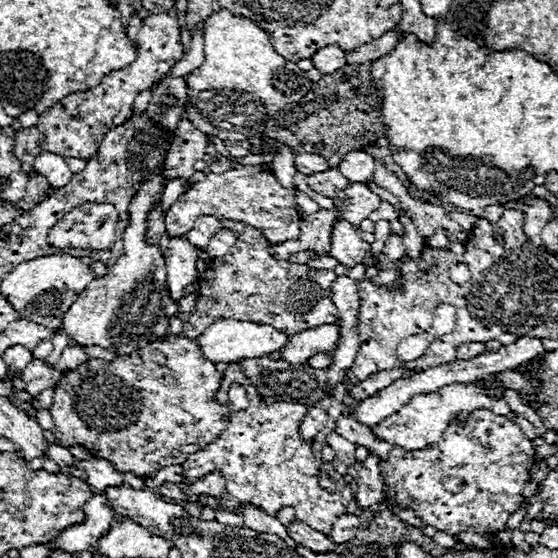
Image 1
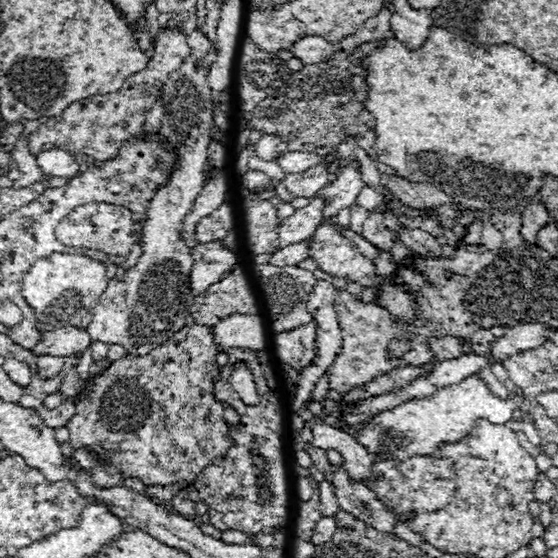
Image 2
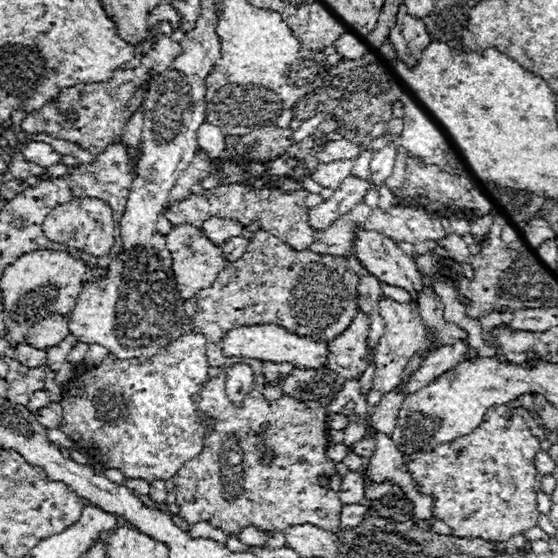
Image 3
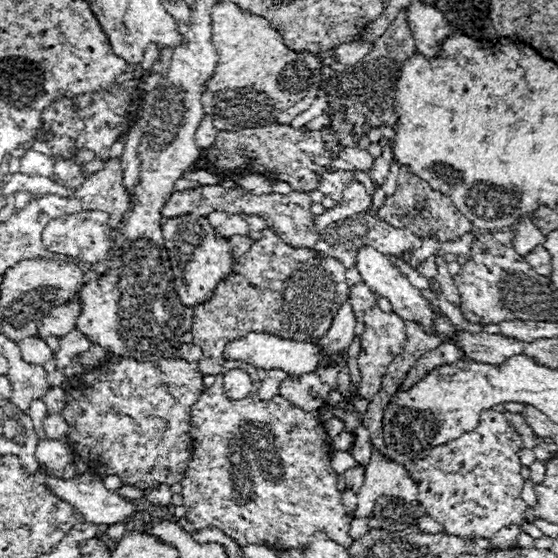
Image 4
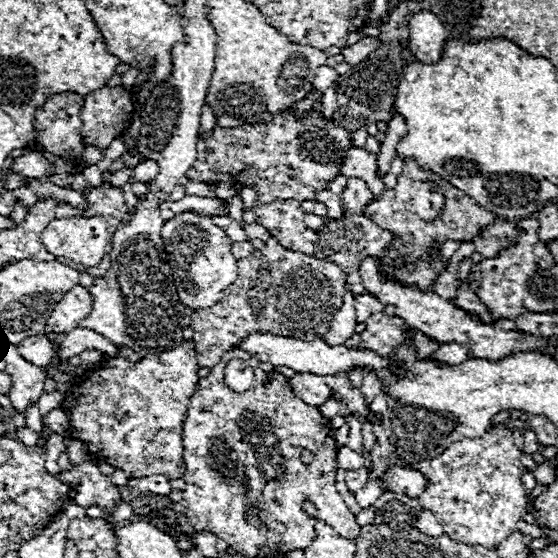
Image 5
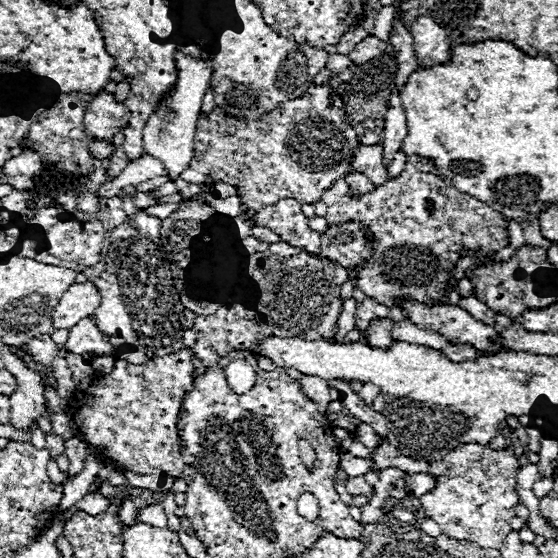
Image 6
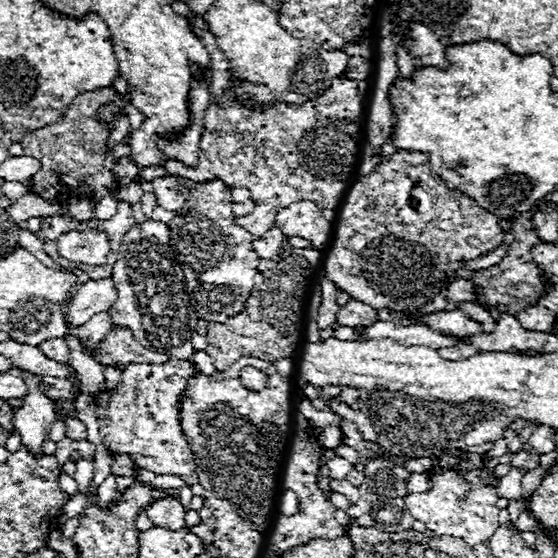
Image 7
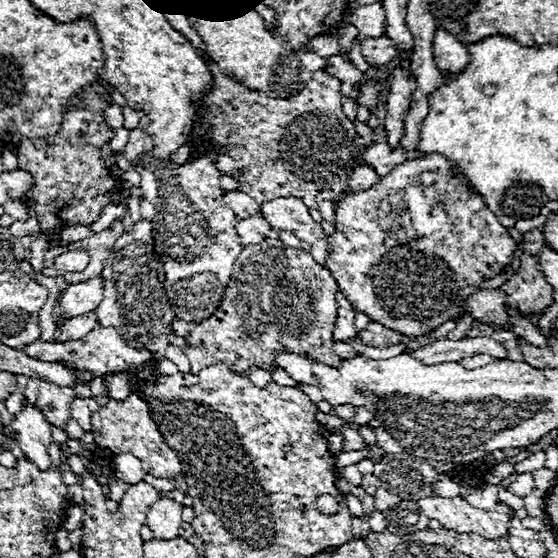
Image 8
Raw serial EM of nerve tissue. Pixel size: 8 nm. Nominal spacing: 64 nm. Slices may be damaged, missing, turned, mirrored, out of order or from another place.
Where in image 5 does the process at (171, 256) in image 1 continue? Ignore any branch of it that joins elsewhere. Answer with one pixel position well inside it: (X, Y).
(203, 266)

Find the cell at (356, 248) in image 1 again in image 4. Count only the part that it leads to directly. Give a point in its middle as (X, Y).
(380, 272)

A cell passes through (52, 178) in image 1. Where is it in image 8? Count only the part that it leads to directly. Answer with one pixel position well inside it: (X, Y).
(13, 185)

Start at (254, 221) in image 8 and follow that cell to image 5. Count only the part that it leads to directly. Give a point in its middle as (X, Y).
(240, 251)

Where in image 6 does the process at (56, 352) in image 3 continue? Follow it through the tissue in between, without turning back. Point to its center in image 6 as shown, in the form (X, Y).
(85, 338)

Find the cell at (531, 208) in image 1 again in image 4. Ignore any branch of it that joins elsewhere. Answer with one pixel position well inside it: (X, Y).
(528, 235)

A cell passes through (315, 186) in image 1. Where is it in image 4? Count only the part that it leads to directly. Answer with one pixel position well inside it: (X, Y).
(333, 183)

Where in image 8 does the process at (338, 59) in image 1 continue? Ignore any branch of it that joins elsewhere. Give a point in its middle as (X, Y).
(378, 51)

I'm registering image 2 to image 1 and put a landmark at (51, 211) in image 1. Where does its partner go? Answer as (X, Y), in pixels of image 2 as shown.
(58, 202)

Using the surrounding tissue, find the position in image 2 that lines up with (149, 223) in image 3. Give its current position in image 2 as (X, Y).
(173, 231)

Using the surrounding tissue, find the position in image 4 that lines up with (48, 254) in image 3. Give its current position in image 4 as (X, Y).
(49, 259)

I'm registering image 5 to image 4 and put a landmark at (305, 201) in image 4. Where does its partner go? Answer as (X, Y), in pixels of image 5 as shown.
(298, 208)

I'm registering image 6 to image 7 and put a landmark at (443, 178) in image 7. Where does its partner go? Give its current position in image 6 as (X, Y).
(457, 180)

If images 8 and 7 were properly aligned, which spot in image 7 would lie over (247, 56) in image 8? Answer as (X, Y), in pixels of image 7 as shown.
(261, 53)

